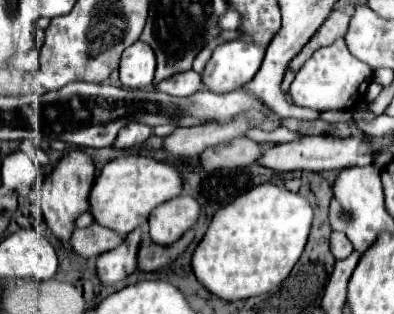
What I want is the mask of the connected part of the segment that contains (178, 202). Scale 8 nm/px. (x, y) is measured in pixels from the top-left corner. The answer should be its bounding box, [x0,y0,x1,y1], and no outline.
[150,194,200,246]

